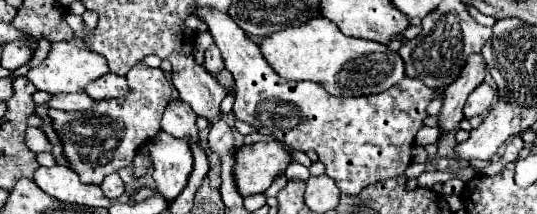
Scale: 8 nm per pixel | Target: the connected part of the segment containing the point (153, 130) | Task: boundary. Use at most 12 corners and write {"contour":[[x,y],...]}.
{"contour":[[140,62],[126,96],[48,110],[68,166],[98,186],[160,130],[172,84]]}

